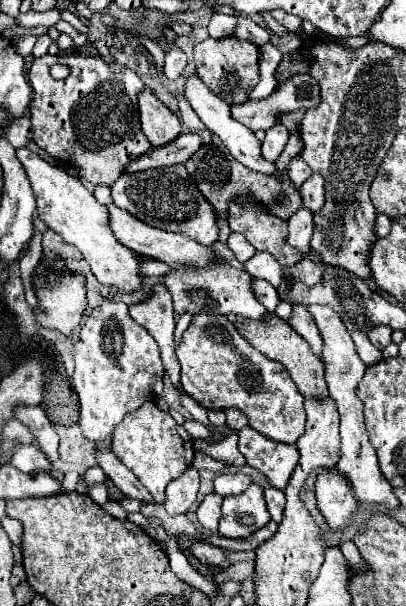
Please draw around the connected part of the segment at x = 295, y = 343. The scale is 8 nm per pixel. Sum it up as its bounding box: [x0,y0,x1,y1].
[228,313,328,397]

